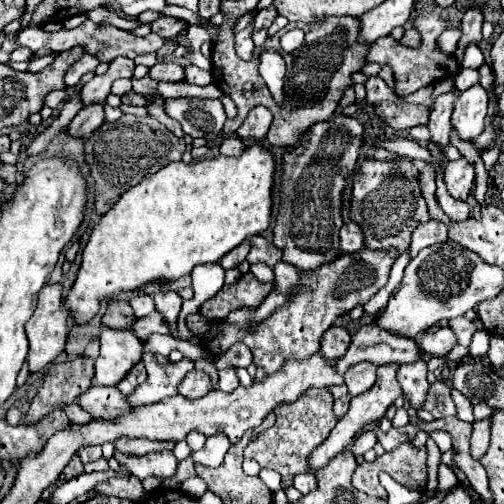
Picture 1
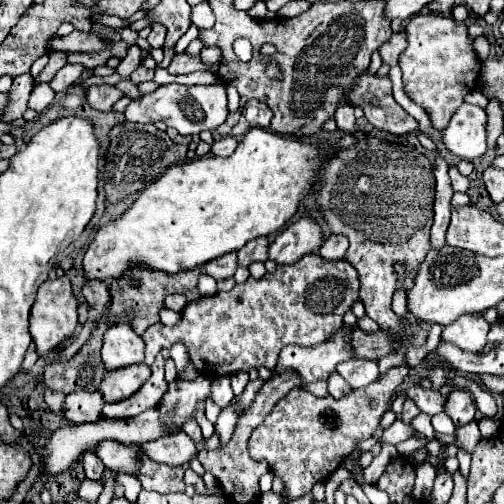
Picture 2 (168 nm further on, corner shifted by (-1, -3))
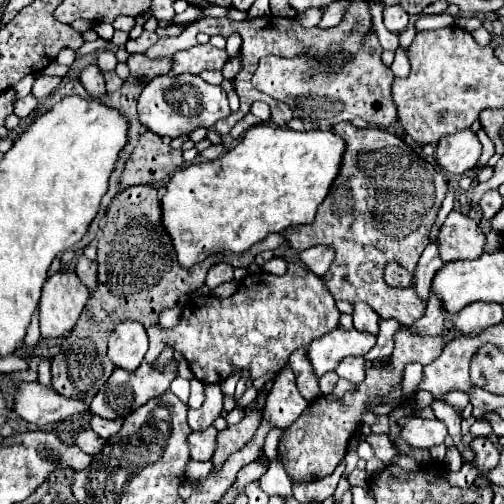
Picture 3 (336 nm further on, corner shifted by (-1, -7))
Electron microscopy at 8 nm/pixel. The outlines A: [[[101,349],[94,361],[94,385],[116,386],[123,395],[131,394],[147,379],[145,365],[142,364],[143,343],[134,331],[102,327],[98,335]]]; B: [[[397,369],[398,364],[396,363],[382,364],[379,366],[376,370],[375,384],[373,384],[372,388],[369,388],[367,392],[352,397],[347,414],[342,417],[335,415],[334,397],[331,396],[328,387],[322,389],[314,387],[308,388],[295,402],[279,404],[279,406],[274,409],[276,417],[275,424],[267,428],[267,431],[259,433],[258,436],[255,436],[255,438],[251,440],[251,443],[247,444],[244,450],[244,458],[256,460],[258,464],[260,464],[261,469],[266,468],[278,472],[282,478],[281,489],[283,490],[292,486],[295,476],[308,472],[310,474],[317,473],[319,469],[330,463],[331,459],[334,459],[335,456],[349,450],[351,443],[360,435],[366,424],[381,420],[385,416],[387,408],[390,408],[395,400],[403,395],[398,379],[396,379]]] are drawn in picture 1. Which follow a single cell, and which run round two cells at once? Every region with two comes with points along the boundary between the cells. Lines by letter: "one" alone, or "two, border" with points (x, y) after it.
A: two, border (141, 361), (128, 372), (116, 385)
B: two, border (340, 417), (328, 435), (310, 454), (307, 460), (309, 471)

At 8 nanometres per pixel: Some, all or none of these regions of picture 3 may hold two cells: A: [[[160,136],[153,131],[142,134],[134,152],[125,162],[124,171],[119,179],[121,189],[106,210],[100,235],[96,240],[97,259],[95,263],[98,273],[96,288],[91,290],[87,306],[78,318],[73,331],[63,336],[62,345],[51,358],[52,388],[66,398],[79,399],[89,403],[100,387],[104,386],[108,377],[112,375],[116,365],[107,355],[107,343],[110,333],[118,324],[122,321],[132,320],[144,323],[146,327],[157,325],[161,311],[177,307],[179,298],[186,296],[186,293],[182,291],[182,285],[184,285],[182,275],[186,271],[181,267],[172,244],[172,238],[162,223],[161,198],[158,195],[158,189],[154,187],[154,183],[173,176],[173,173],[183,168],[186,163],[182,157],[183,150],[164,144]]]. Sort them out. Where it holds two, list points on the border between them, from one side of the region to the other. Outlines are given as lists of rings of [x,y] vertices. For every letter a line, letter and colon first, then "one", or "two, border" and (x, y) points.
A: two, border (153, 184), (133, 184), (120, 189)

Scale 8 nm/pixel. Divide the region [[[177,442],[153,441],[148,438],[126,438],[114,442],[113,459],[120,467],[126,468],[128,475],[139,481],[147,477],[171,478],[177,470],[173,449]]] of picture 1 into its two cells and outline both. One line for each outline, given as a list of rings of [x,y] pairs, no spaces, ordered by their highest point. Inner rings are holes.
[[[122,437],[120,440],[114,442],[114,447],[123,454],[144,456],[150,452],[172,451],[175,448],[175,444],[177,442]]]
[[[115,449],[113,459],[120,467],[126,468],[129,476],[133,475],[139,481],[147,477],[156,477],[164,481],[171,478],[178,467],[178,460],[173,451],[150,452],[144,456],[135,456],[123,454]]]

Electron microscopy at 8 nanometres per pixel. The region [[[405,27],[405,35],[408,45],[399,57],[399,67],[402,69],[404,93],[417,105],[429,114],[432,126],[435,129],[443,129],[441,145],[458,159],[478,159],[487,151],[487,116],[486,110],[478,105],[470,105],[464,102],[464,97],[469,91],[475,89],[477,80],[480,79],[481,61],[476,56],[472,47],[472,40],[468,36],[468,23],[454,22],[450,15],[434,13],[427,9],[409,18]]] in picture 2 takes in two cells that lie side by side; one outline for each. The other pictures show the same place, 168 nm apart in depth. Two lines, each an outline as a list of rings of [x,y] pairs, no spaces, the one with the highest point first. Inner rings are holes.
[[[427,9],[409,18],[405,27],[408,45],[399,57],[404,93],[429,114],[435,129],[445,129],[464,97],[480,79],[481,61],[468,36],[468,23],[454,22],[450,15]]]
[[[463,102],[443,129],[441,145],[460,160],[478,159],[487,152],[486,126],[486,110]]]

